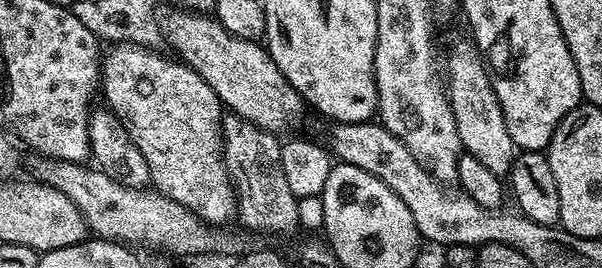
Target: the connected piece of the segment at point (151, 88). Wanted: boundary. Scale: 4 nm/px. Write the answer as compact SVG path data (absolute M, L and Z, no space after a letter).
M119 44L112 49L114 52L104 57L103 60L103 96L109 99L107 108L121 120L123 126L129 129L131 138L134 139L135 145L147 160L147 167L150 171L152 187L156 191L161 192L167 198L171 198L175 202L179 202L209 226L225 226L229 219L234 219L237 212L237 202L233 191L232 183L229 179L229 171L225 168L225 146L223 143L223 133L221 131L221 121L223 119L223 105L220 98L215 94L215 90L211 90L211 86L203 77L200 76L194 68L190 68L184 62L176 62L167 60L163 56L159 56L155 52L151 52L150 47L143 47L134 44Z

